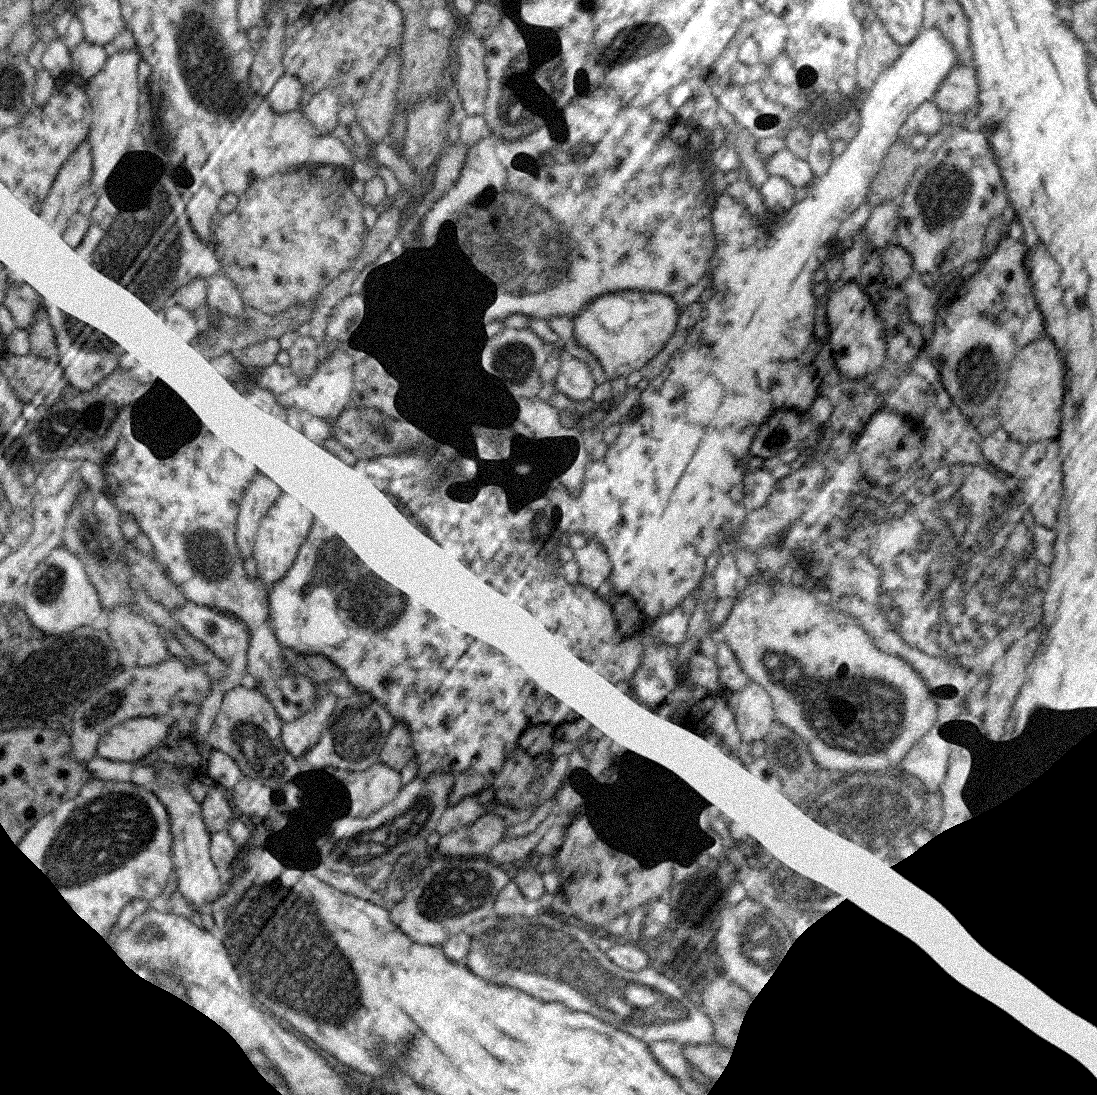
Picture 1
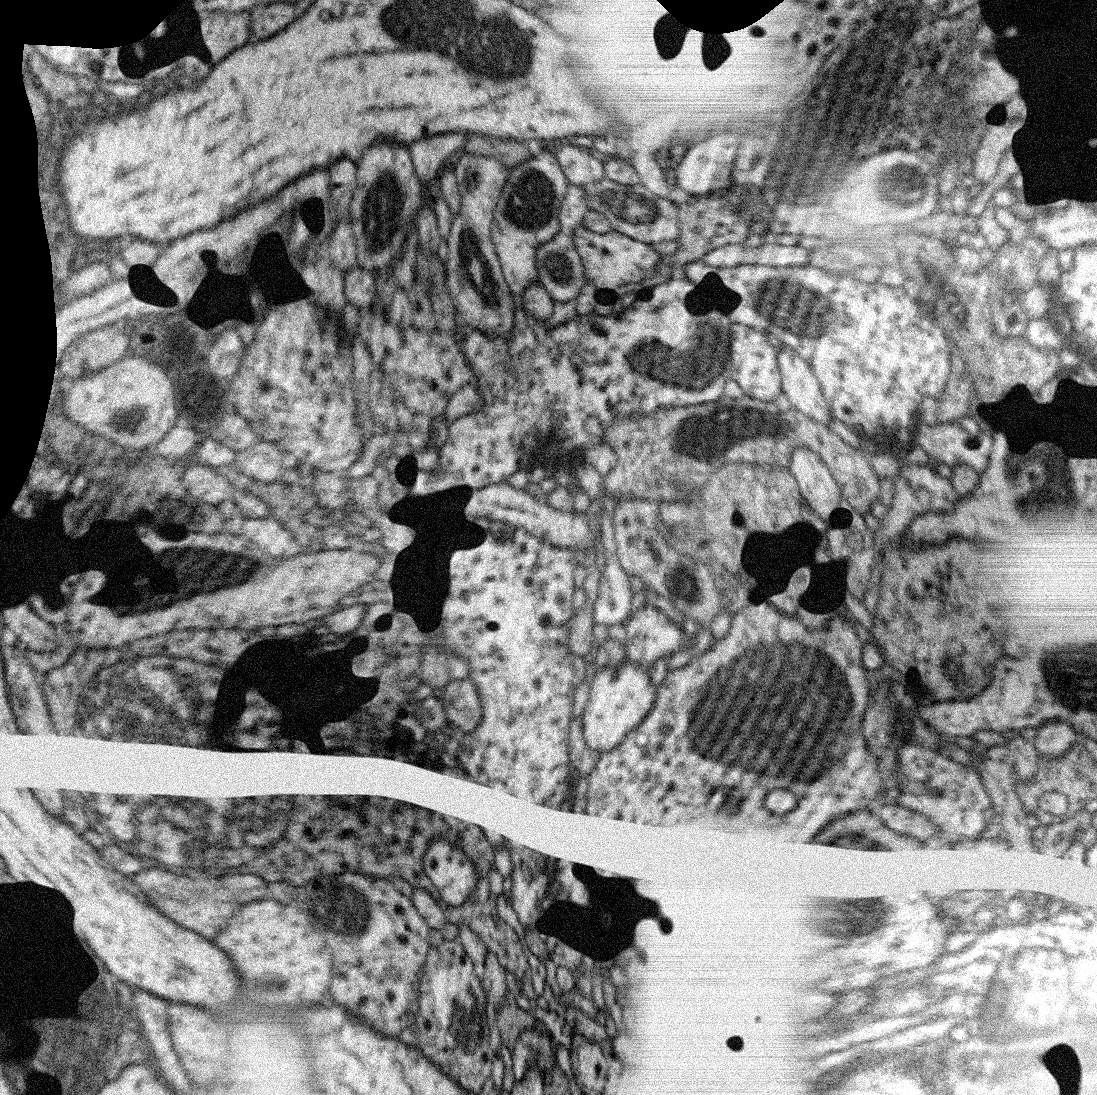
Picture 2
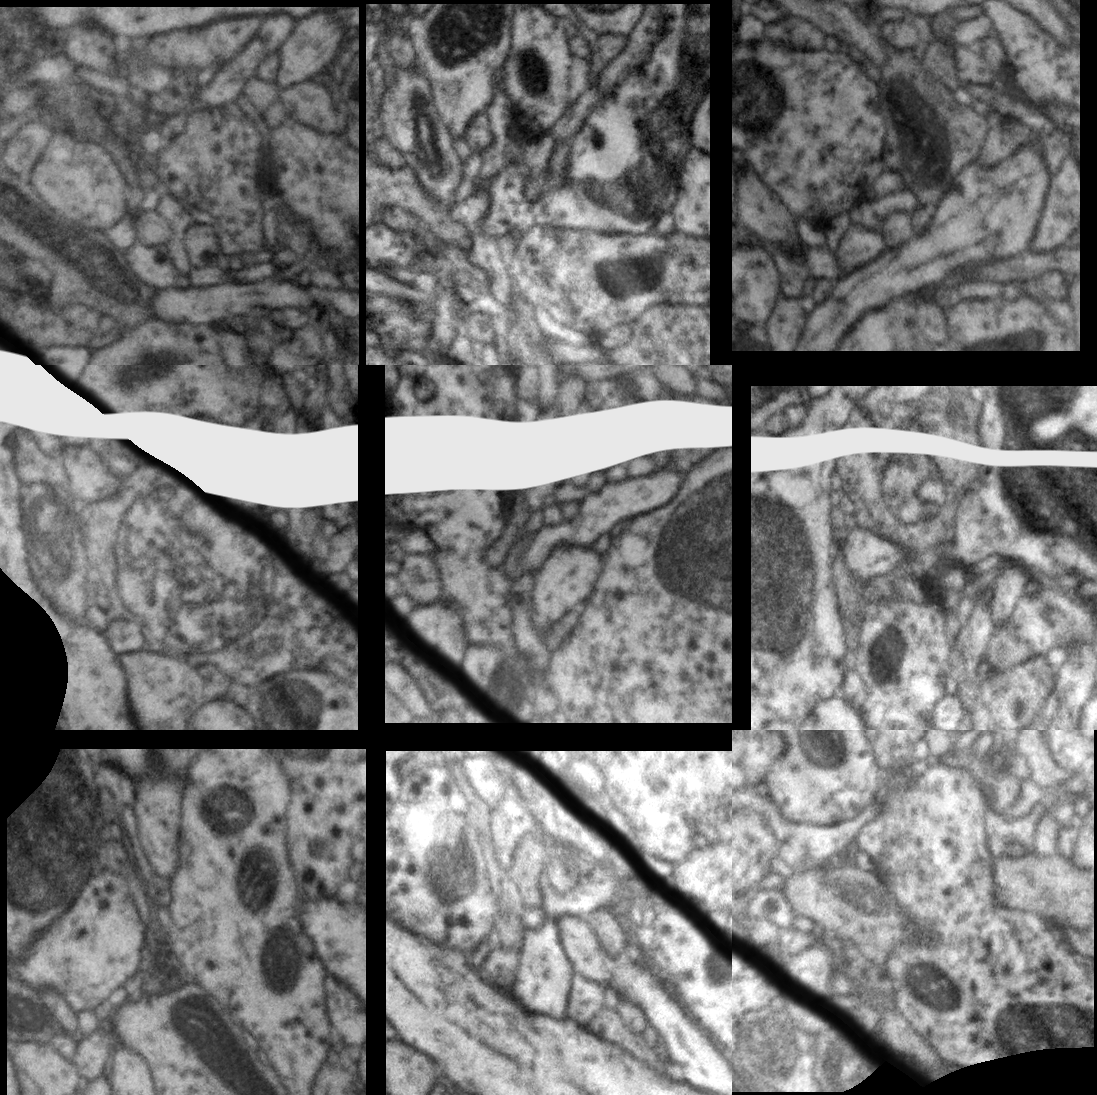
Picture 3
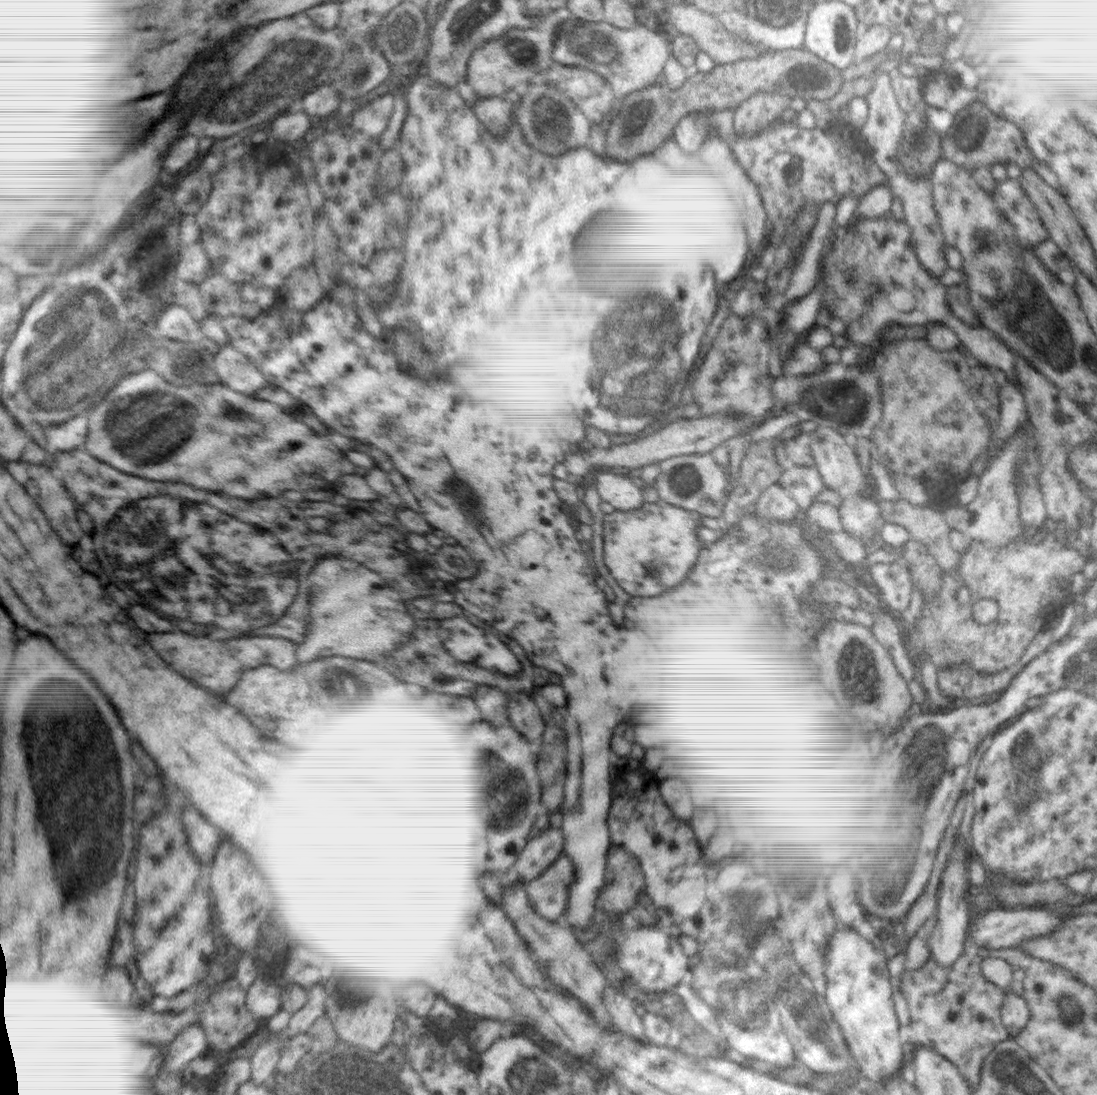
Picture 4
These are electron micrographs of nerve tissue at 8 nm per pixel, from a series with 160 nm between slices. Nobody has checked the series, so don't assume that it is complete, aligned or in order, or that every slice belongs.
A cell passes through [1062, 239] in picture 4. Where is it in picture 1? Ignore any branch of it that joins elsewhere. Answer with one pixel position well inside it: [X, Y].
[71, 182]

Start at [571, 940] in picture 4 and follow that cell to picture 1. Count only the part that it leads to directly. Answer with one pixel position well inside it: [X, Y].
[952, 23]

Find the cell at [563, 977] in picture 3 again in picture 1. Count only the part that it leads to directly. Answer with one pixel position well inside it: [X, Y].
[666, 493]

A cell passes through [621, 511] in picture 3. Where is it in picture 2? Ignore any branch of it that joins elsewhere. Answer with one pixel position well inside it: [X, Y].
[648, 635]

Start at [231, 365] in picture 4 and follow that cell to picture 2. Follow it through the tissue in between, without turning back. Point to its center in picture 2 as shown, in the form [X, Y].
[263, 531]

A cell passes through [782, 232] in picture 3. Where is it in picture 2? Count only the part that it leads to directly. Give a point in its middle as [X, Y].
[803, 392]

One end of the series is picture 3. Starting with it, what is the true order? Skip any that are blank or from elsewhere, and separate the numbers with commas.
3, 2, 1, 4

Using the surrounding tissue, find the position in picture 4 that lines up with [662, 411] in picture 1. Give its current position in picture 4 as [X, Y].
[553, 529]

